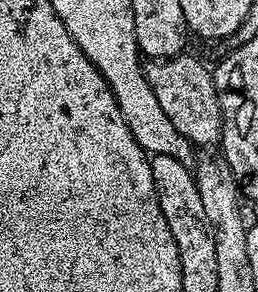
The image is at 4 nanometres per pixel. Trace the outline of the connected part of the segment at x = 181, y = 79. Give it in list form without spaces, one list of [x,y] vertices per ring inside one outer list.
[[[183,54],[170,56],[167,60],[147,59],[142,66],[142,72],[146,75],[148,86],[152,86],[152,94],[156,94],[158,108],[164,110],[168,122],[172,122],[175,132],[179,132],[183,141],[199,144],[206,148],[209,144],[217,145],[222,139],[222,111],[216,94],[214,78],[209,67],[205,68],[194,56]]]

